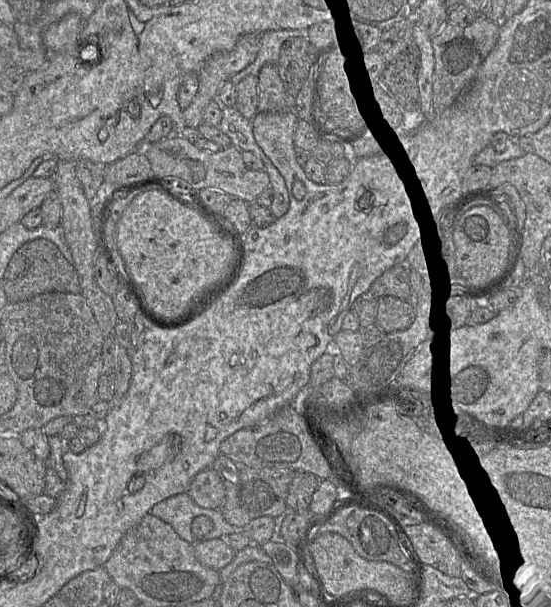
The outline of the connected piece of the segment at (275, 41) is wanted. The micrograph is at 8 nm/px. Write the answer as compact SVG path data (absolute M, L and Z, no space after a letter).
M285 29L267 31L262 34L261 46L256 59L245 69L233 75L230 81L234 85L238 85L248 75L258 76L261 68L266 64L275 64L279 59L282 44L289 38L305 35L306 30Z

